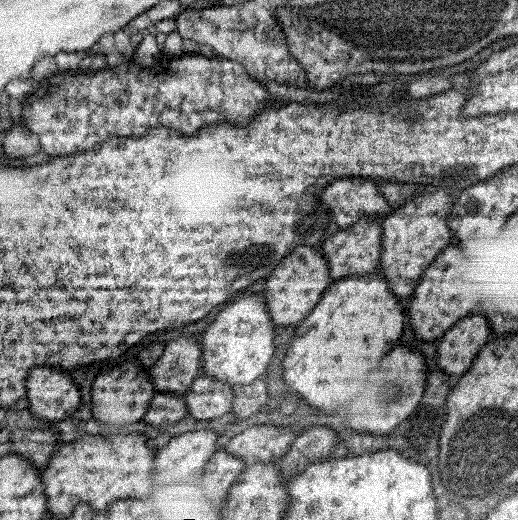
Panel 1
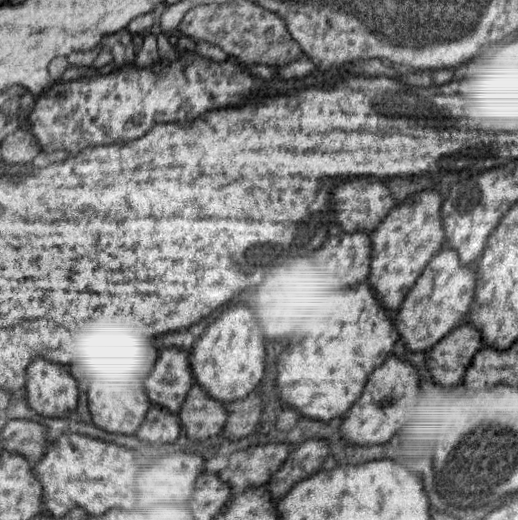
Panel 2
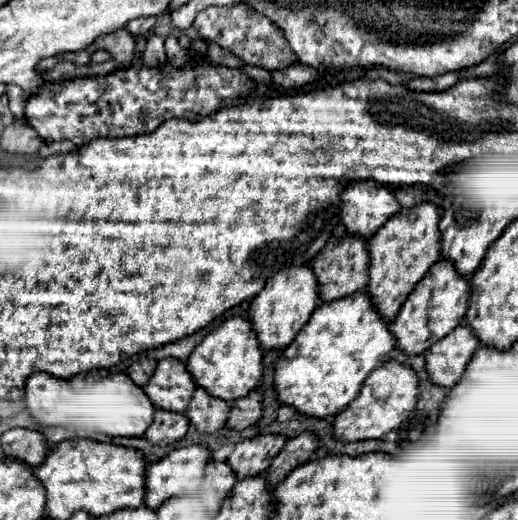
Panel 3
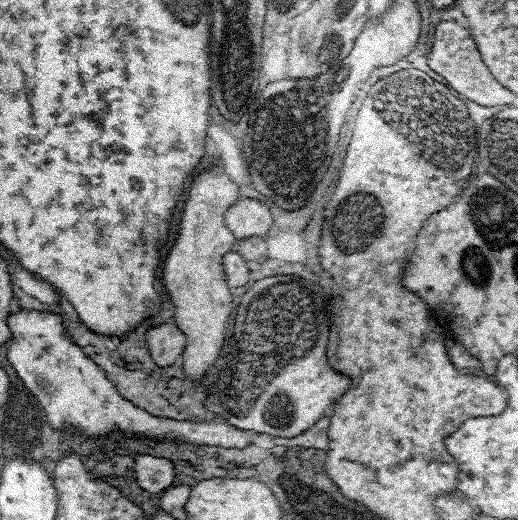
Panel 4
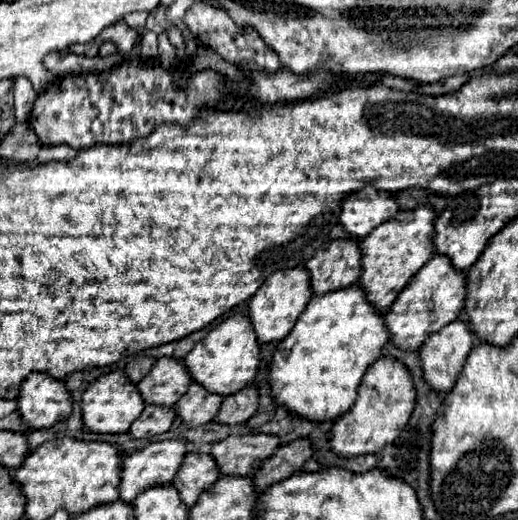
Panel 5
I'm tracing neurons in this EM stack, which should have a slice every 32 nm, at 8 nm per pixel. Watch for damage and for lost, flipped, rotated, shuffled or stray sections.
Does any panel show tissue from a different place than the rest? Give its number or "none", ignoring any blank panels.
4

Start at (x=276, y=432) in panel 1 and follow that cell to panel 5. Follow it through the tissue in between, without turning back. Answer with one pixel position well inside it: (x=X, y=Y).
(x=240, y=453)

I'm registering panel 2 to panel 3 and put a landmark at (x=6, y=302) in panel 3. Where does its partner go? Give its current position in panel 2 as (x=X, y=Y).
(x=7, y=292)

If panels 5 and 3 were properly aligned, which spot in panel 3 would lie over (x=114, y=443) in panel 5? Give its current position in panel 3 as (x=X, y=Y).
(x=130, y=451)

